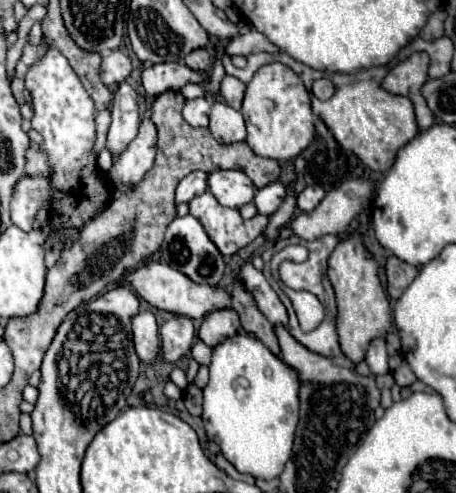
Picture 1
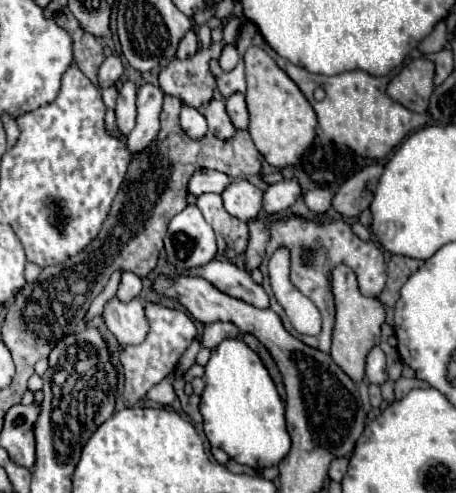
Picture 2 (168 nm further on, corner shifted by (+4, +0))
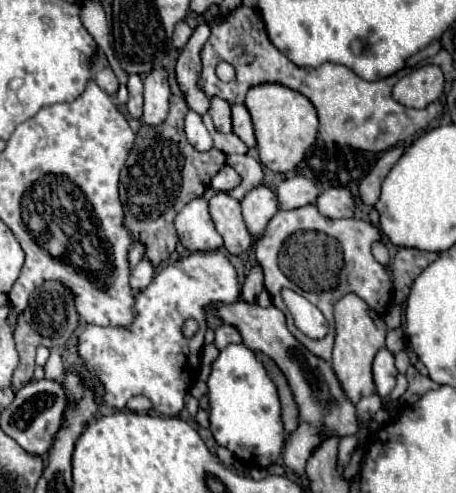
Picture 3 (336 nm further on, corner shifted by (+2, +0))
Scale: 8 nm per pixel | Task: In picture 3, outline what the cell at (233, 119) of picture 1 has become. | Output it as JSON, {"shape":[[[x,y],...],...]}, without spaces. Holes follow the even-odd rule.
{"shape":[[[211,98],[209,114],[219,132],[231,132],[231,104],[223,98]]]}

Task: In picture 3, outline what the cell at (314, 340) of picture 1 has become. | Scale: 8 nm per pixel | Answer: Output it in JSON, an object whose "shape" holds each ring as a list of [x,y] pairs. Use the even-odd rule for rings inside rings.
{"shape":[[[309,204],[297,210],[279,210],[269,222],[263,238],[255,246],[257,264],[263,270],[265,288],[269,290],[273,304],[277,308],[283,308],[285,304],[281,298],[281,290],[283,286],[291,286],[295,292],[299,292],[311,304],[315,304],[327,318],[329,334],[323,340],[309,340],[301,336],[297,338],[311,354],[325,358],[325,362],[331,360],[331,350],[335,341],[334,304],[339,298],[353,292],[365,300],[367,306],[377,314],[385,314],[393,302],[393,282],[387,270],[371,254],[371,246],[379,240],[383,240],[381,232],[371,222],[357,218],[331,220],[319,214],[319,210],[313,204]],[[317,230],[325,234],[317,234]],[[327,234],[339,240],[339,244],[343,246],[343,258],[341,246],[337,246],[337,242],[333,242],[333,238],[329,238]]]}

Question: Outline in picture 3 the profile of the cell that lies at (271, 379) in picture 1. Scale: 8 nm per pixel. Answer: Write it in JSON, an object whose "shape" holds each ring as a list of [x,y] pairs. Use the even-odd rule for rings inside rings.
{"shape":[[[229,344],[213,362],[209,376],[211,432],[217,444],[231,450],[245,466],[271,466],[283,448],[285,430],[281,424],[279,396],[261,362],[245,344]]]}

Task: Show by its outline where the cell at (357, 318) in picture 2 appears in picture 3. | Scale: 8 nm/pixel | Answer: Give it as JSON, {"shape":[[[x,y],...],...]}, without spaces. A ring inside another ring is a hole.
{"shape":[[[347,294],[335,304],[335,326],[337,326],[337,336],[335,336],[331,366],[341,382],[341,388],[345,390],[345,394],[349,394],[349,400],[353,404],[357,404],[359,398],[375,394],[371,362],[373,362],[377,350],[381,350],[385,346],[387,326],[383,322],[383,318],[379,314],[375,314],[355,294]]]}

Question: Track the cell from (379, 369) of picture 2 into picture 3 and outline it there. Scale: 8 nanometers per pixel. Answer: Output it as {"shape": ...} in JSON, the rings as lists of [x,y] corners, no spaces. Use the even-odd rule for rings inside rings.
{"shape":[[[381,348],[373,360],[373,380],[377,386],[377,394],[381,398],[391,394],[391,390],[395,388],[395,376],[397,376],[397,368],[393,354],[387,348]]]}

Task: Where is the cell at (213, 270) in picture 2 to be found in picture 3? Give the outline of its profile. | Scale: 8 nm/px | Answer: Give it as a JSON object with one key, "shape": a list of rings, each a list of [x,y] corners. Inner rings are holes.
{"shape":[[[221,250],[193,252],[163,268],[153,282],[135,296],[133,324],[119,328],[87,326],[77,338],[77,354],[85,362],[85,368],[101,380],[107,406],[123,410],[131,396],[147,396],[157,414],[177,416],[199,376],[207,310],[217,302],[233,304],[239,298],[237,270],[229,258],[225,258]],[[187,318],[199,322],[199,332],[193,340],[185,340],[181,332]]]}

